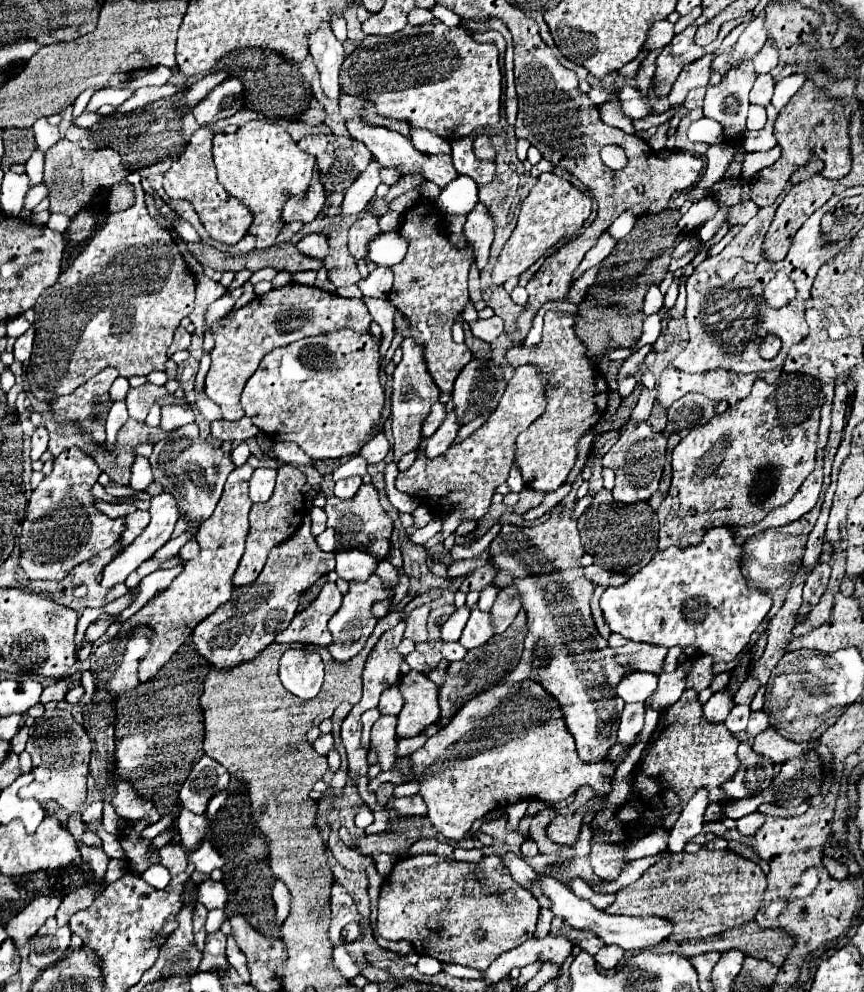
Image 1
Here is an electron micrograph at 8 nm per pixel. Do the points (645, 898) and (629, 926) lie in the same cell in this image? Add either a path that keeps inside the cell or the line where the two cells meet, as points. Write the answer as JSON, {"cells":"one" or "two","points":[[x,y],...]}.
{"cells":"two","points":[[606,910],[611,915],[658,915],[659,917],[670,919],[673,922],[674,929],[668,940]]}

